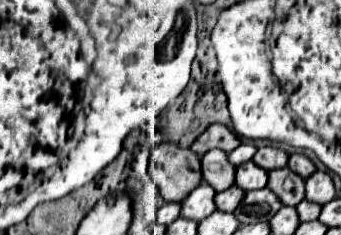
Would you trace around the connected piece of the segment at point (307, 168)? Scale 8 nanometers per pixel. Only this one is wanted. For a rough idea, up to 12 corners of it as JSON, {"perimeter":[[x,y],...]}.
{"perimeter":[[292,154],[288,168],[302,178],[316,170],[304,154]]}

